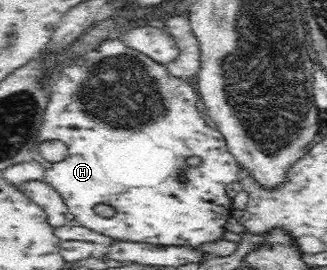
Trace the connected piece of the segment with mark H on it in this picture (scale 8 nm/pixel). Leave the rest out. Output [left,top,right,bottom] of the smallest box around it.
[36,39,241,248]

